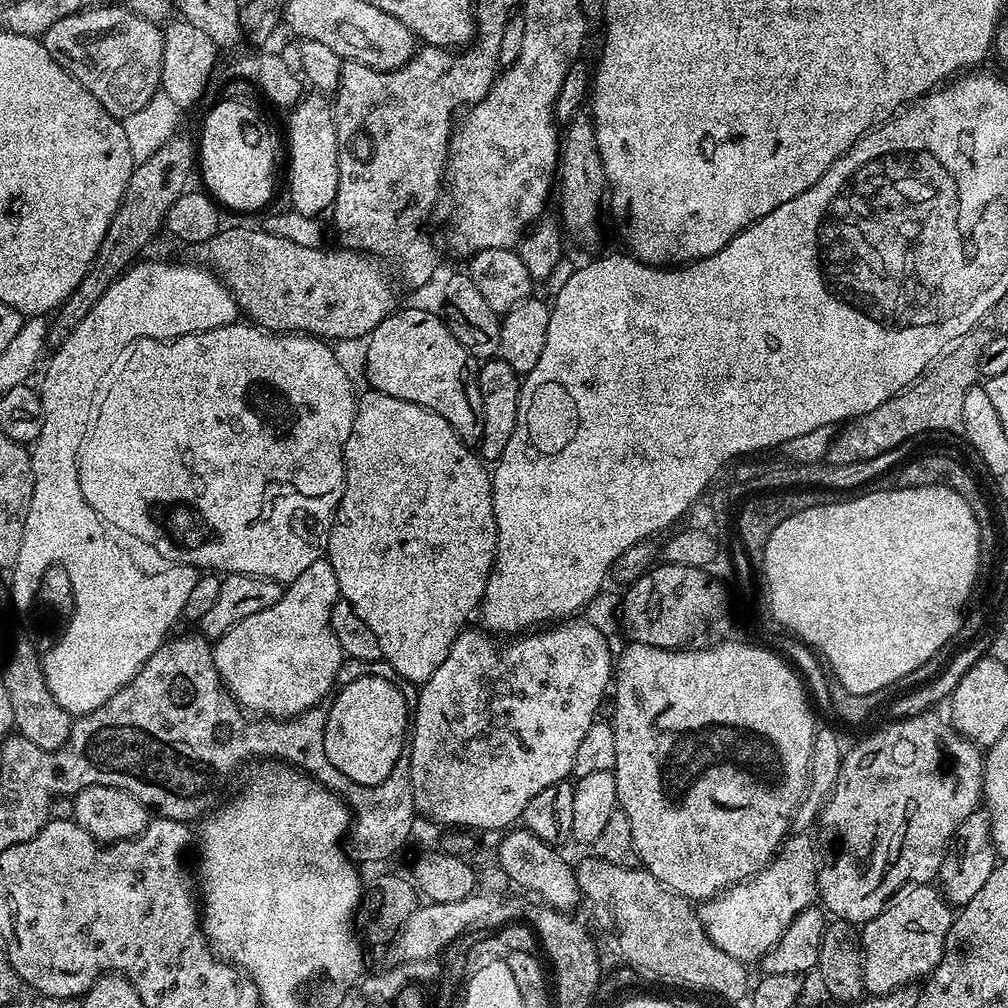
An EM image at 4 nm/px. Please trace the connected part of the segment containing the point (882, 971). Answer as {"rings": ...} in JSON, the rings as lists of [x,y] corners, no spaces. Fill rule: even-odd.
{"rings":[[[917,884],[899,893],[882,914],[862,926],[865,993],[888,996],[927,978],[944,957],[944,943],[953,919],[953,905],[944,899],[939,887]]]}

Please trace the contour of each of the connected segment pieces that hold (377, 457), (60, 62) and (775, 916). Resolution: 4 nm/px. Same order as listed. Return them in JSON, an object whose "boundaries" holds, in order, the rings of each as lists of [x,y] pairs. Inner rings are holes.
{"boundaries":[[[[368,390],[365,393],[365,396],[359,397],[350,438],[346,438],[344,493],[340,505],[336,507],[332,532],[328,536],[326,559],[334,570],[334,578],[338,578],[340,599],[352,607],[354,614],[358,614],[358,618],[362,618],[362,622],[366,622],[370,630],[374,630],[374,638],[378,638],[382,659],[402,678],[419,686],[430,679],[434,670],[442,666],[442,662],[446,662],[446,654],[450,654],[450,646],[454,646],[456,635],[467,625],[464,623],[467,622],[468,615],[475,608],[477,611],[484,599],[488,575],[496,563],[496,519],[492,505],[492,478],[485,461],[460,439],[459,434],[450,426],[450,422],[446,422],[446,418],[434,414],[429,408],[423,408],[414,402],[406,402],[402,398],[394,398],[390,394],[382,394],[375,390]]],[[[93,6],[73,16],[58,18],[46,30],[42,43],[53,64],[66,70],[108,112],[109,117],[134,114],[156,95],[160,88],[160,63],[164,34],[159,23],[140,17],[127,6]]],[[[793,835],[785,839],[778,855],[771,864],[755,876],[741,880],[739,884],[724,889],[719,896],[707,901],[702,908],[704,929],[708,937],[718,946],[718,950],[726,950],[730,958],[745,966],[763,961],[766,953],[770,952],[774,945],[782,938],[782,934],[792,925],[796,916],[807,908],[813,907],[818,896],[818,867],[816,868],[816,856],[810,849],[804,848],[804,840],[800,836]]]]}

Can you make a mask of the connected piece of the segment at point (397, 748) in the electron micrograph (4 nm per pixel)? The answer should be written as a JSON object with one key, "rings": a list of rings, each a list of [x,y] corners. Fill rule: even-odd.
{"rings":[[[361,674],[361,676],[356,677],[354,680],[350,681],[339,693],[339,690],[335,693],[336,698],[333,700],[328,712],[325,713],[324,721],[324,731],[321,733],[323,738],[323,759],[327,759],[329,764],[336,770],[338,770],[349,783],[358,785],[378,785],[382,781],[385,781],[389,777],[391,770],[396,764],[401,761],[405,742],[408,736],[408,731],[410,728],[410,705],[405,700],[401,690],[387,679],[378,677],[376,675]]]}

